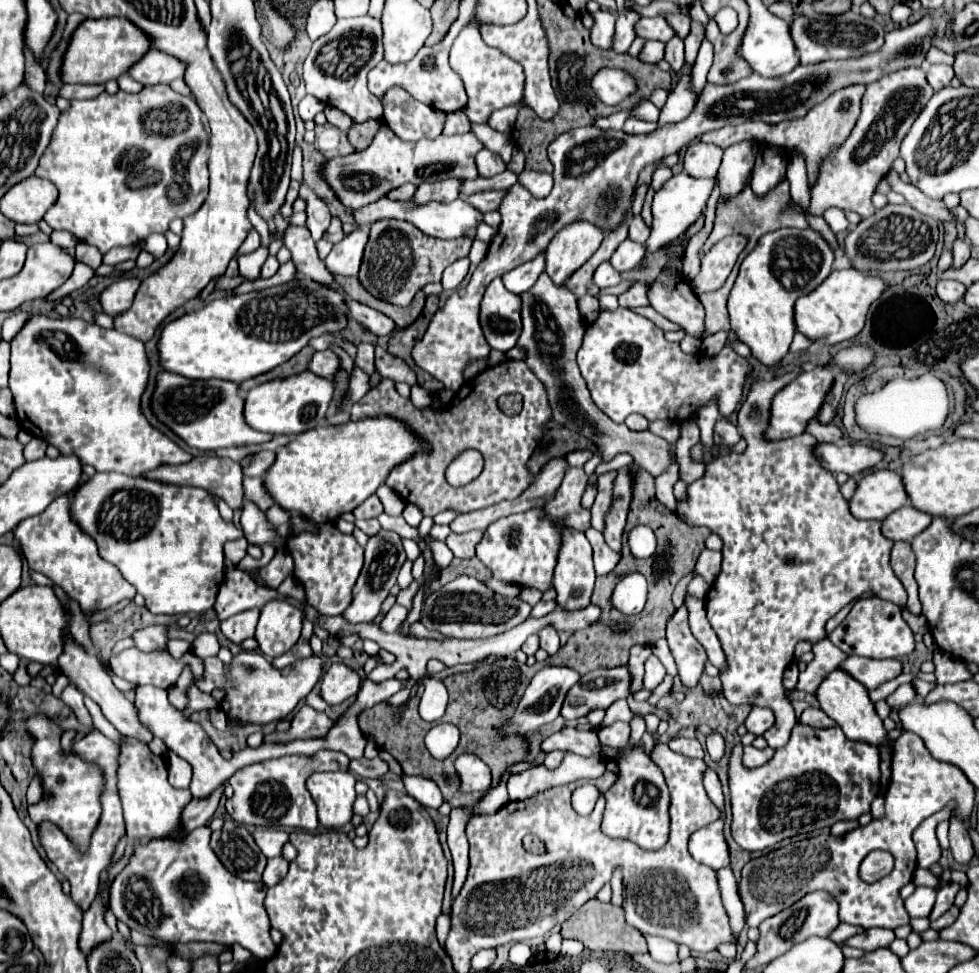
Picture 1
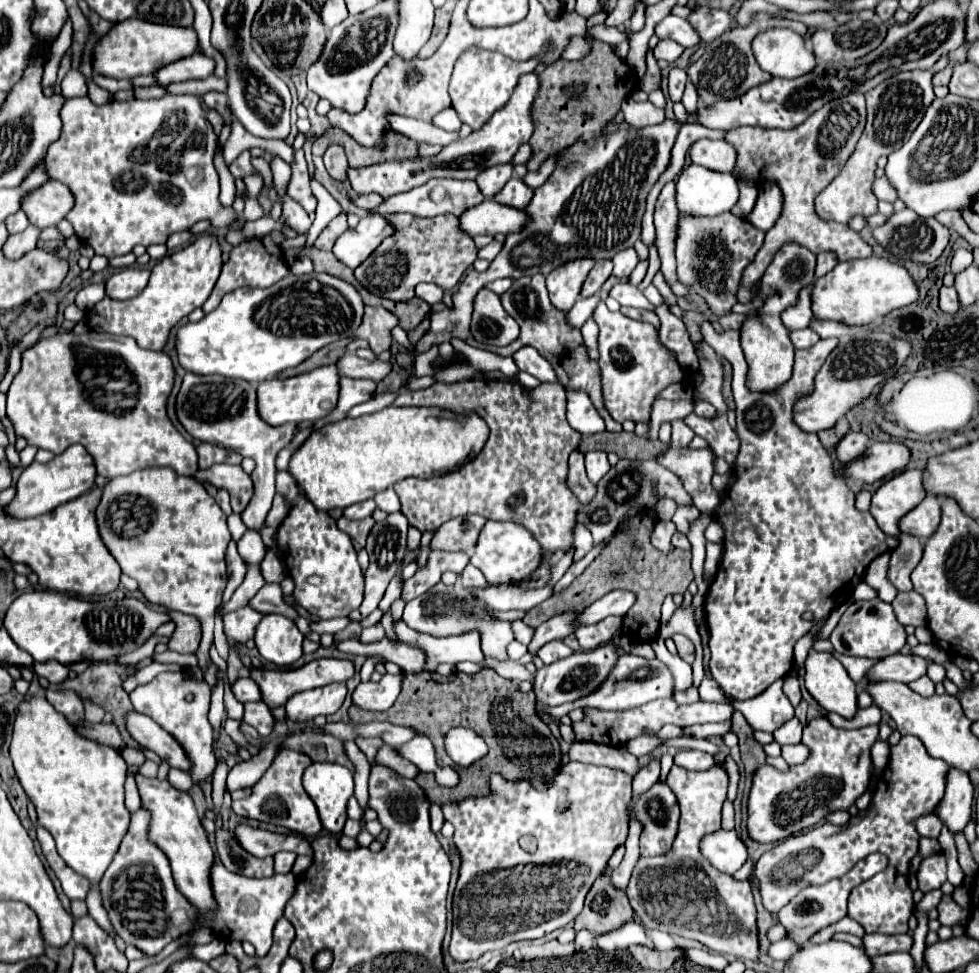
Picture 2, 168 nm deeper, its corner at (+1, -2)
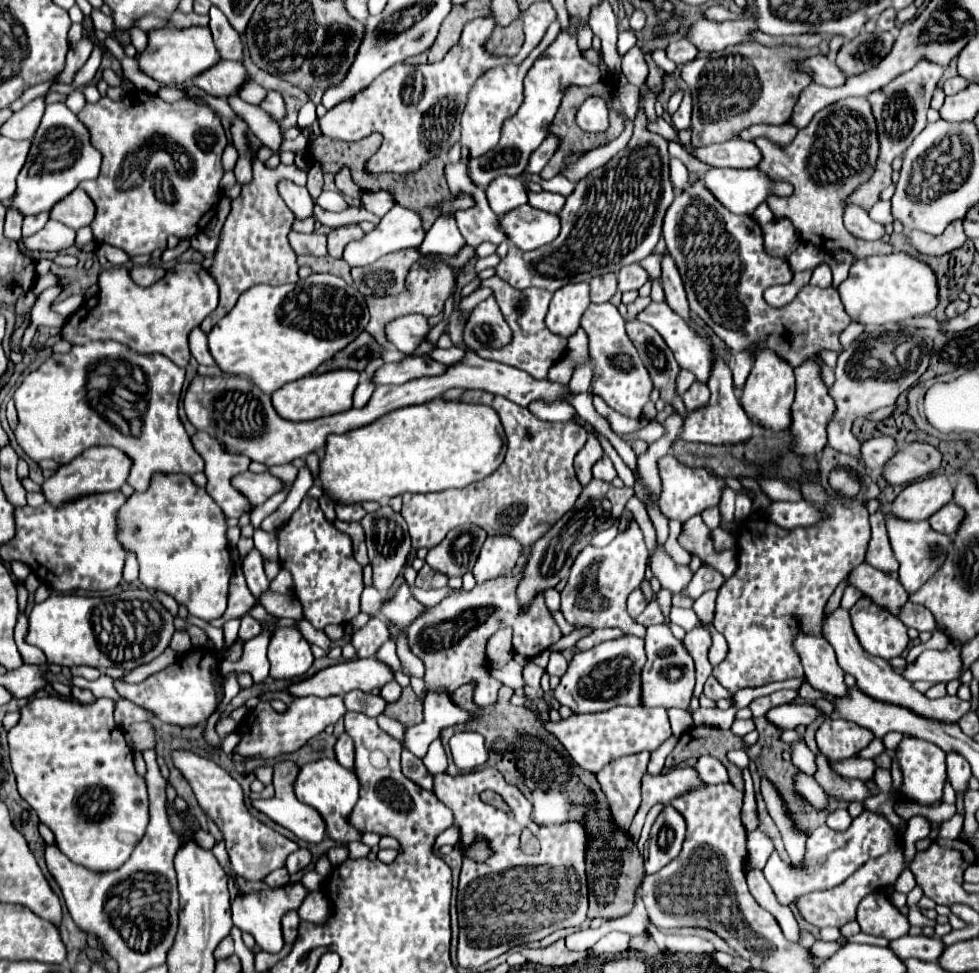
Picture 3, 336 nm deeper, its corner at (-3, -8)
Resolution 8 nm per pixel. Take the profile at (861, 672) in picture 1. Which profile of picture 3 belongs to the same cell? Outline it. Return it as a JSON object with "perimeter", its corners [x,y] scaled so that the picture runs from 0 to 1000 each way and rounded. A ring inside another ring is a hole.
{"perimeter":[[[971,658],[965,668],[945,668],[933,682],[928,682],[922,695],[928,701],[971,701],[982,697],[984,678],[982,678],[980,658]]]}

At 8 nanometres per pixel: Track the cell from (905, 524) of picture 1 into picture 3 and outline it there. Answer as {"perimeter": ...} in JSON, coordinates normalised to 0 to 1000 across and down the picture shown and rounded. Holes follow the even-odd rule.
{"perimeter":[[[969,516],[959,526],[955,526],[949,536],[957,547],[973,551],[980,545],[980,539],[984,536],[984,522],[980,522],[975,516]]]}

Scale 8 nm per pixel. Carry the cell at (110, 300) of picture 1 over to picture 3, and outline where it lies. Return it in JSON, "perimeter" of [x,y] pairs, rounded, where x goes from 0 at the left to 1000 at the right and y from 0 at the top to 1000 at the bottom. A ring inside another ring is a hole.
{"perimeter":[[[136,273],[136,275],[134,275],[134,286],[136,286],[142,294],[154,294],[154,292],[160,290],[166,282],[169,282],[169,277],[166,277],[164,273]]]}

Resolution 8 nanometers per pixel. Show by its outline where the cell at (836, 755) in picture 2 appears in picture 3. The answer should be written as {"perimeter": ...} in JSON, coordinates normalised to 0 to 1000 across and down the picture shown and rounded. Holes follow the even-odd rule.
{"perimeter":[[[843,738],[843,742],[835,750],[835,767],[849,783],[873,777],[892,758],[894,756],[890,750],[865,740]]]}

